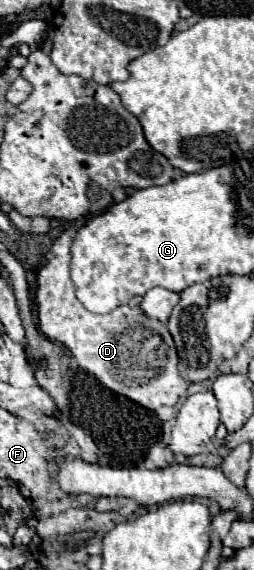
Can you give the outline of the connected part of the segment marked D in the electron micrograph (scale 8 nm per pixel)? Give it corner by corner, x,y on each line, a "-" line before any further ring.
65,230
51,246
53,258
37,274
37,314
41,332
59,344
63,344
77,366
95,376
105,388
125,396
147,410
159,406
175,406
187,390
187,380
177,372
177,350
165,324
143,316
139,308
119,306
109,314
91,314
75,298
73,282
69,278
71,262
71,236
75,230

